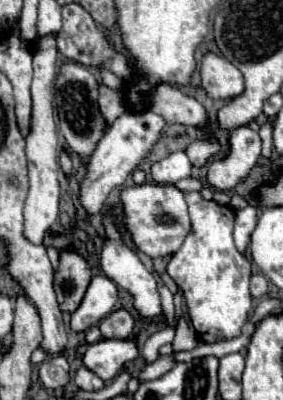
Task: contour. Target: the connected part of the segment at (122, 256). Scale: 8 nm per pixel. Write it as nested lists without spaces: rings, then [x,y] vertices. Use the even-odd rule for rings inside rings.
[[[104,215],[102,217],[102,225],[106,229],[106,241],[104,241],[104,247],[102,247],[102,253],[100,253],[102,271],[116,285],[124,287],[134,297],[134,307],[140,311],[142,317],[156,317],[156,315],[160,315],[162,307],[160,307],[160,295],[158,295],[158,289],[156,289],[154,275],[142,265],[142,261],[138,259],[138,255],[126,245],[124,235],[120,233],[120,229],[116,225],[116,217],[114,215]]]

